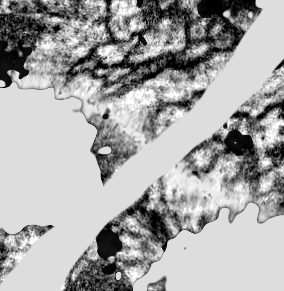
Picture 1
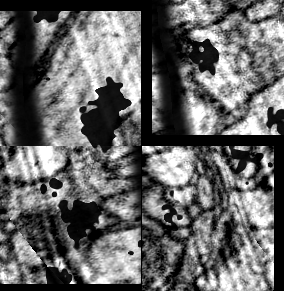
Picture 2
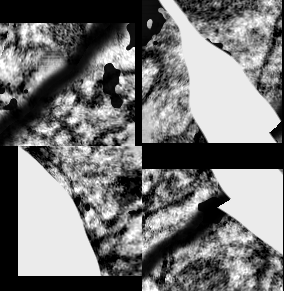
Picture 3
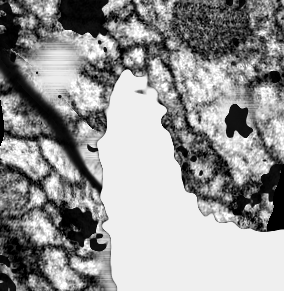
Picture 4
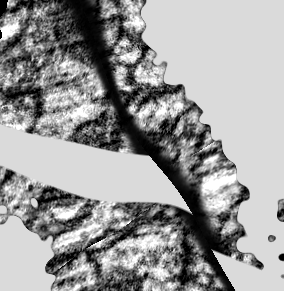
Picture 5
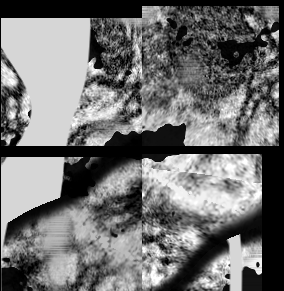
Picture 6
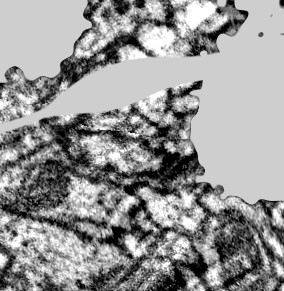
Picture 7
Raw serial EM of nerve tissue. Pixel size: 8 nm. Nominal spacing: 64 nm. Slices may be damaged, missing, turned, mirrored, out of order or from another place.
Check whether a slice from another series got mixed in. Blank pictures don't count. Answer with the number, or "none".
2

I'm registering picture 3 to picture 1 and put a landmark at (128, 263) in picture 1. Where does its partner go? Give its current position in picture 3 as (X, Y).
(225, 253)

